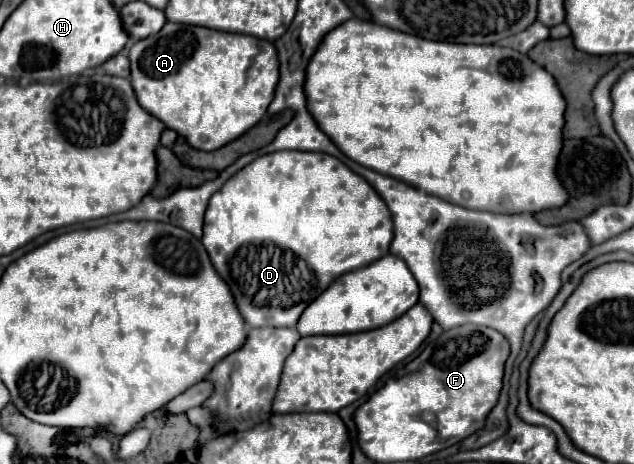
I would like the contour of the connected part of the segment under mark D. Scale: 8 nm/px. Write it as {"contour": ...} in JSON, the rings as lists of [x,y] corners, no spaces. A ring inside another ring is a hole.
{"contour":[[[279,151],[257,157],[211,197],[201,241],[215,271],[229,285],[247,327],[295,327],[305,307],[337,277],[387,255],[391,239],[391,213],[363,177],[327,153]]]}

